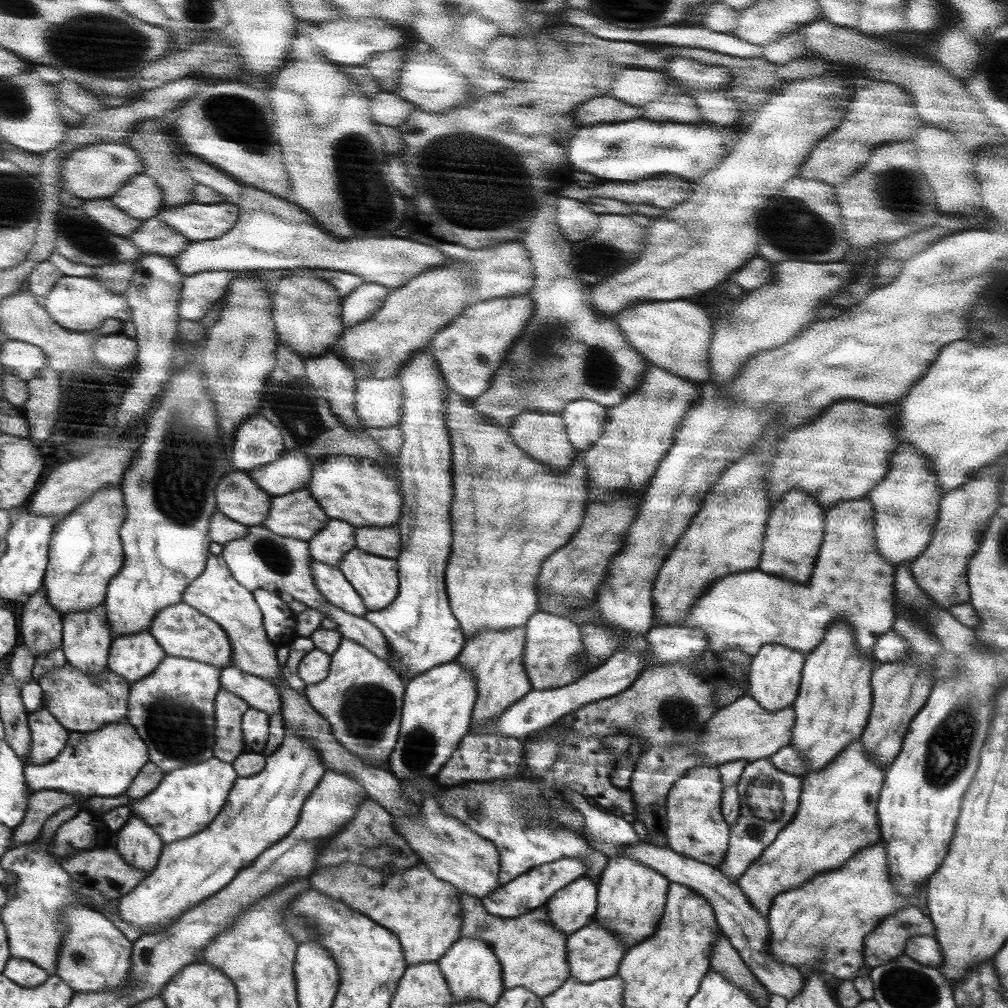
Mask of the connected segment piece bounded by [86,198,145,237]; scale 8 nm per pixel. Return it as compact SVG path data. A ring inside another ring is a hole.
M112 198L88 200L86 212L90 217L94 216L102 224L106 224L111 231L123 237L132 236L145 223L144 220L130 216L125 210L114 205Z

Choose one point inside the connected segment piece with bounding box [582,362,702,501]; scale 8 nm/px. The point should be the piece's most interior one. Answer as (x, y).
(638, 433)

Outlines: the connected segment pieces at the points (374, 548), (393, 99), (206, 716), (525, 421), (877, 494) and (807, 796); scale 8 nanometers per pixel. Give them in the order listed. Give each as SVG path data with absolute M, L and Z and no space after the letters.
M398 525L386 527L357 527L356 546L364 552L396 559L401 550Z
M380 91L370 97L370 112L377 123L398 127L406 122L410 114L418 107L402 97L390 94L390 91Z
M170 656L158 670L133 684L129 721L148 743L151 761L166 772L217 758L217 701L225 668L190 658Z
M528 411L518 415L513 421L512 426L508 427L510 436L513 440L530 456L536 460L544 461L554 468L570 467L574 461L574 455L577 449L569 440L568 433L565 429L565 421L555 412Z
M902 443L894 455L890 472L868 493L876 516L877 548L882 557L894 566L912 562L933 540L941 500L944 496L932 463L910 443Z
M854 739L854 742L850 743L832 763L822 769L822 772L808 772L802 779L800 804L794 818L780 830L774 842L766 847L761 857L757 858L736 881L762 915L768 916L773 901L782 892L800 887L820 873L839 869L852 855L881 840L877 807L880 803L880 788L886 779L886 768L871 760L861 739Z

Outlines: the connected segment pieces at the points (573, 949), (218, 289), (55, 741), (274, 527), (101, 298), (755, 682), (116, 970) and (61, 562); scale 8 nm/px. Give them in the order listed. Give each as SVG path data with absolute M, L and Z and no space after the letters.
M598 921L590 922L581 930L568 934L568 947L570 977L576 977L576 979L586 983L616 975L622 959L628 952L622 939Z
M216 270L188 276L182 291L182 318L200 321L220 298L226 296L238 271Z
M33 708L30 715L30 726L34 731L32 744L32 765L46 765L58 759L68 745L71 732L65 724L48 708Z
M296 490L274 498L270 514L262 525L274 534L309 541L318 530L326 527L328 520L329 516L322 512L316 500L312 500L308 490Z
M66 276L48 296L40 297L42 304L50 309L54 320L66 328L74 330L96 330L102 327L108 318L123 321L134 320L134 310L126 294L117 293L107 288L103 282L94 277Z
M766 643L756 655L749 670L748 695L762 704L768 711L776 711L792 706L800 695L802 672L805 668L807 657L802 652L787 648L782 644Z
M74 904L64 911L64 924L68 933L60 949L58 959L59 975L77 992L100 992L104 989L128 989L132 985L132 967L134 967L134 945L112 920L96 908Z
M110 485L100 489L58 524L53 532L45 588L50 603L65 617L72 611L86 611L105 604L110 584L125 567L126 551L121 530L128 518L129 505L124 488Z

